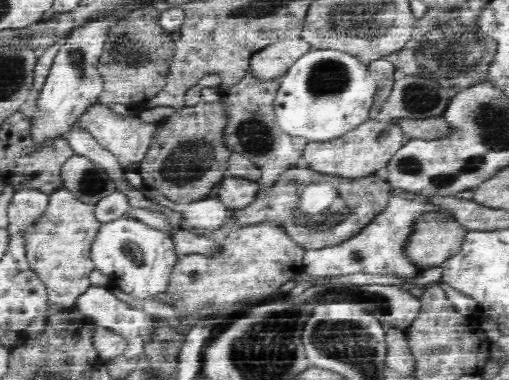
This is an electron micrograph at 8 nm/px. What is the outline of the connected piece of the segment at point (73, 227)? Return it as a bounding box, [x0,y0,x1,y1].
[26,187,101,318]

